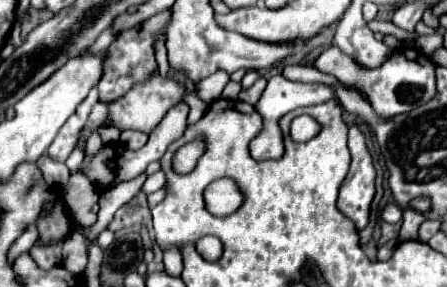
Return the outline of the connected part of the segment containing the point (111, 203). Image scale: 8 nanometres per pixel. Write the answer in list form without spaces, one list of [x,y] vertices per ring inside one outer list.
[[[154,161],[154,163],[148,165],[148,171],[140,173],[138,177],[134,177],[134,179],[130,179],[130,181],[122,181],[122,183],[114,185],[112,189],[100,191],[100,201],[98,201],[98,203],[100,203],[100,211],[98,211],[96,225],[92,225],[92,227],[88,227],[88,229],[80,227],[78,233],[80,233],[80,235],[86,235],[88,239],[96,239],[98,233],[108,227],[108,223],[112,221],[114,213],[116,213],[124,203],[128,203],[128,201],[140,191],[140,187],[142,187],[142,183],[146,181],[146,177],[152,175],[152,173],[156,173],[158,169],[160,169],[160,165],[158,165],[158,161]]]

